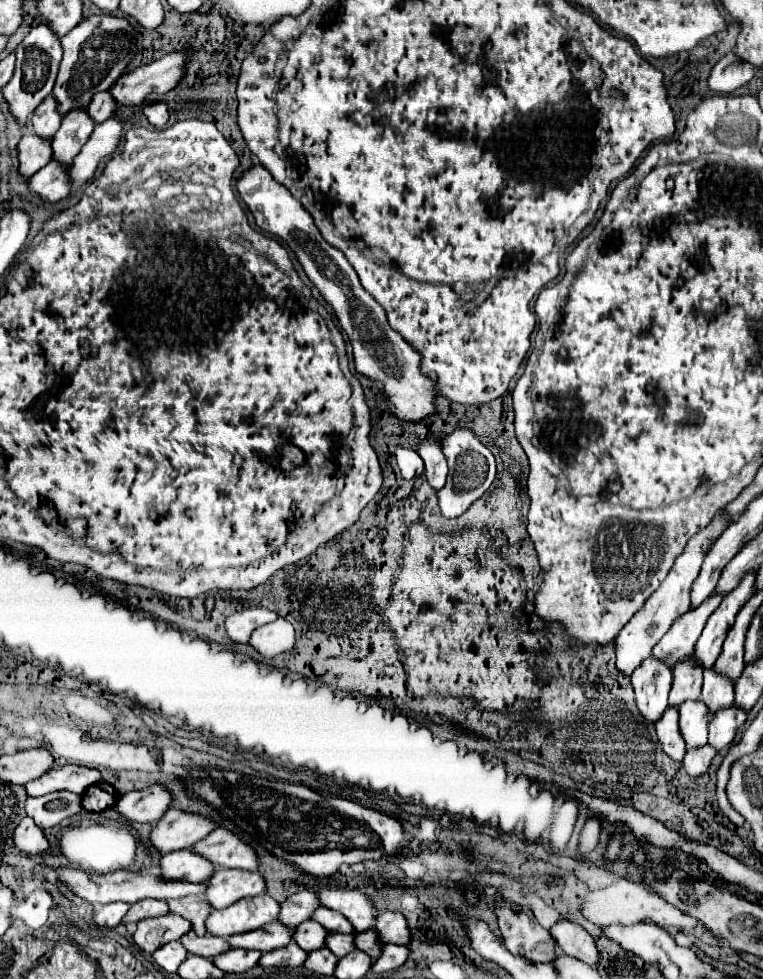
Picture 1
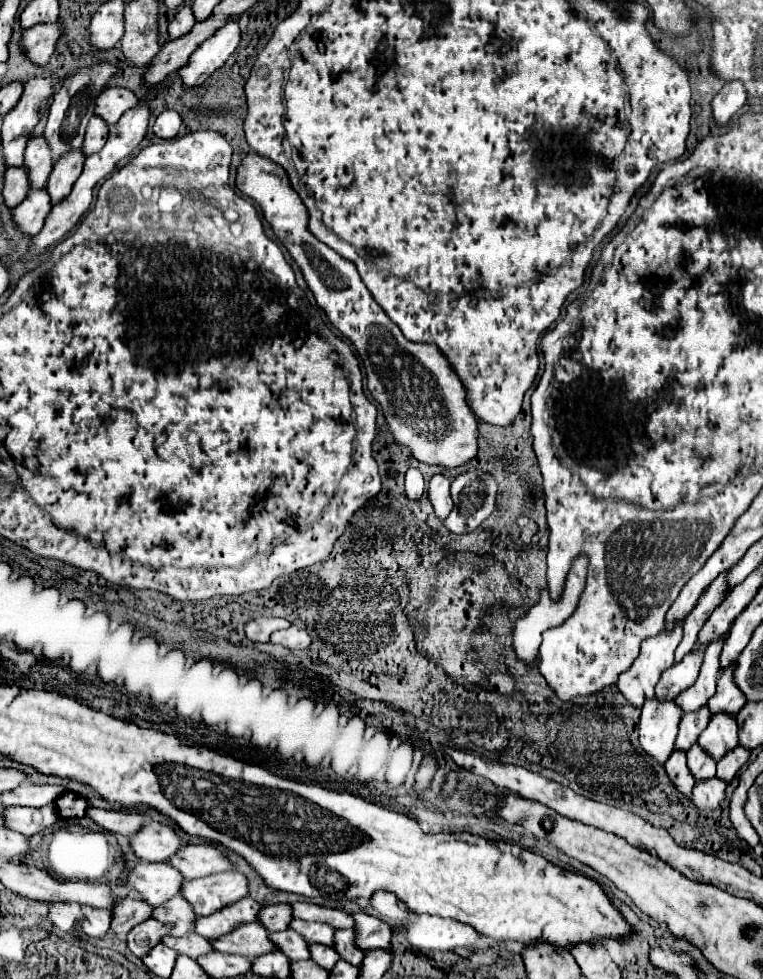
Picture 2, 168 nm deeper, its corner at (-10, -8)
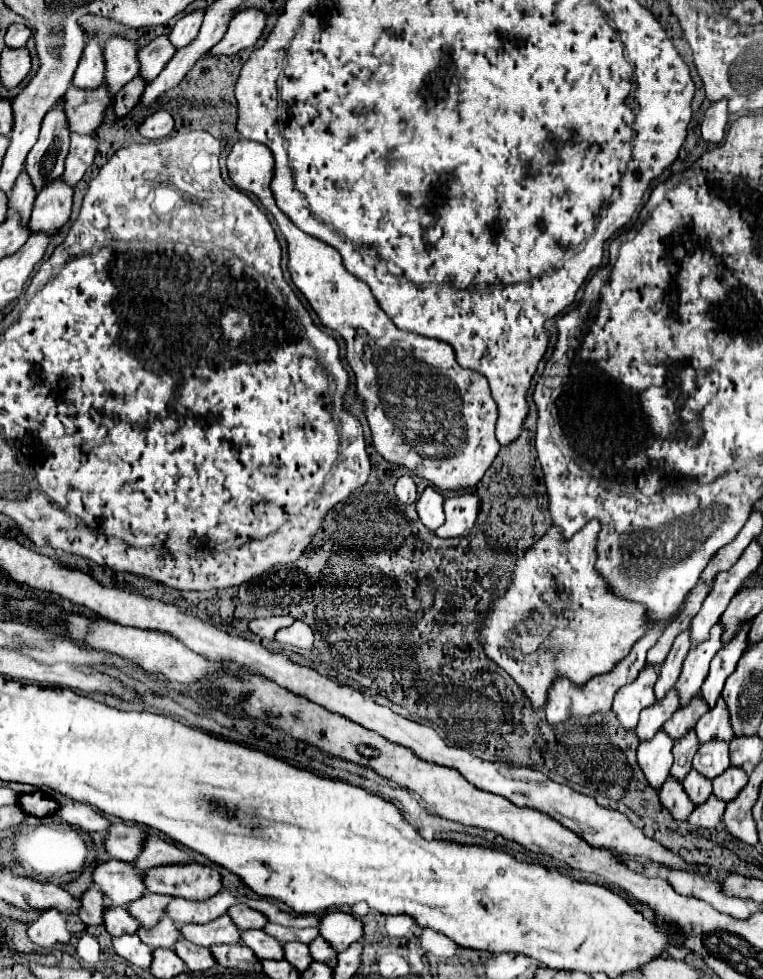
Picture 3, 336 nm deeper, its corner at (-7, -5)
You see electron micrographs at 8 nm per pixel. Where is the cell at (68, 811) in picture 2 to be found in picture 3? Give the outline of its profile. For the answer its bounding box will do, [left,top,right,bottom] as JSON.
[20,792,60,818]

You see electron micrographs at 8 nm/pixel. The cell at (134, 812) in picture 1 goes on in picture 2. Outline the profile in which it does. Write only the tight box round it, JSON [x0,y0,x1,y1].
[87,807,145,837]

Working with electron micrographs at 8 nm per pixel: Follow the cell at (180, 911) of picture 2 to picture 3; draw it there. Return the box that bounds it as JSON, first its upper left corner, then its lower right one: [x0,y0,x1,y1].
[128,892,172,928]

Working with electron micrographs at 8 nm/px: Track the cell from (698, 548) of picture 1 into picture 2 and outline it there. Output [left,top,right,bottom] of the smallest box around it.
[619,623,683,709]

